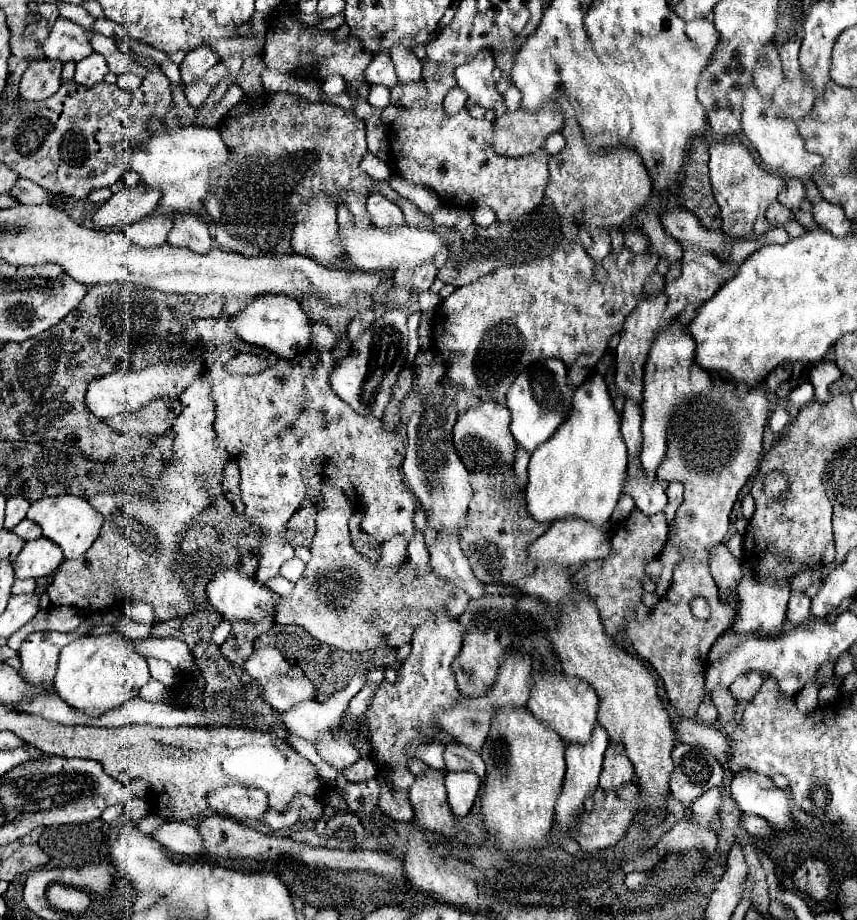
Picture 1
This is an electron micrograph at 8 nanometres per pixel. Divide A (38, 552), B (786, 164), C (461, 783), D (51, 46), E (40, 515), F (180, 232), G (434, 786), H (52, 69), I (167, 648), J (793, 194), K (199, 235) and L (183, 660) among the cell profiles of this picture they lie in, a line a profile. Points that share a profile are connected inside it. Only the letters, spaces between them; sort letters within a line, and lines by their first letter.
A
B
C
D
E
F K
G
H
I L
J

